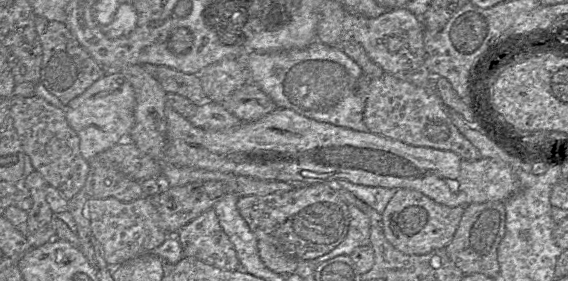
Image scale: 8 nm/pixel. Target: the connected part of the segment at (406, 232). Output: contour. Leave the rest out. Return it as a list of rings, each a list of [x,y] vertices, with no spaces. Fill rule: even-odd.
[[[398,189],[382,213],[386,239],[407,255],[424,255],[445,248],[453,239],[466,206],[449,207],[439,204],[413,189]]]

